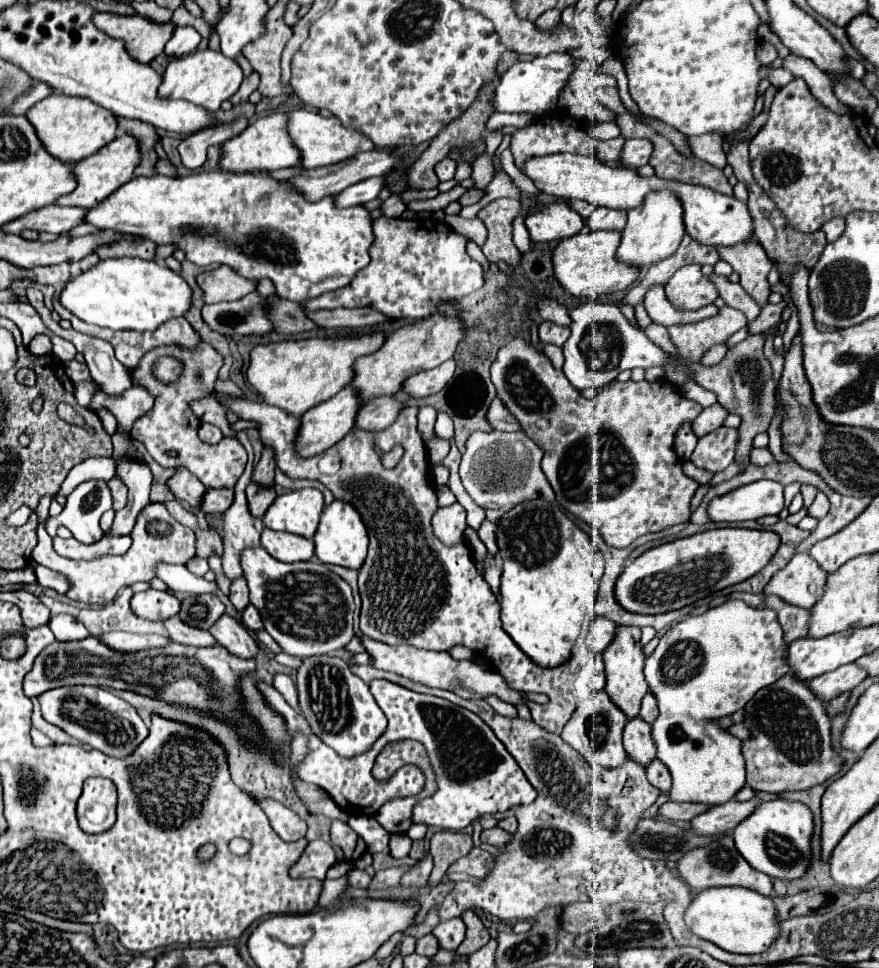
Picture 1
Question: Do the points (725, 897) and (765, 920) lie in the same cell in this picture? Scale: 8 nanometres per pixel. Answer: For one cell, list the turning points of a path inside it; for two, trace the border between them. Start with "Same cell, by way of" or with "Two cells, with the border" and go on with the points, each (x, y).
Same cell, by way of (745, 909)

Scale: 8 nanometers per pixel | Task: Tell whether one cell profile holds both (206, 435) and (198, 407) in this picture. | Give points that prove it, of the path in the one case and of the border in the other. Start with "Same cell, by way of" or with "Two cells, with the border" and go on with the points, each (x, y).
Two cells, with the border (202, 421), (210, 422), (211, 424), (218, 426), (223, 431), (224, 437)

